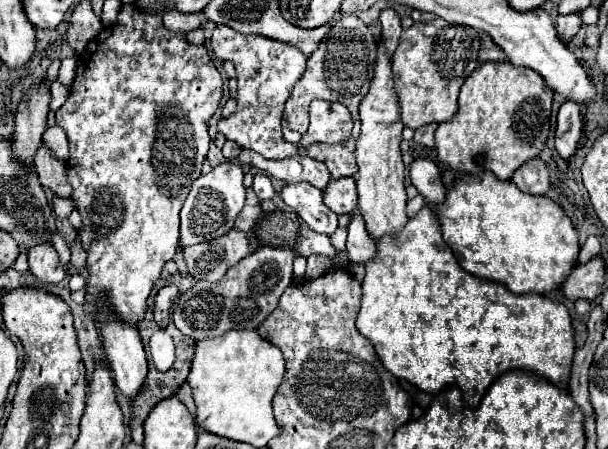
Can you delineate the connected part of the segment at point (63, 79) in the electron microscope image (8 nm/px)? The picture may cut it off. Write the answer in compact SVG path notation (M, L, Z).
M75 56L61 60L61 68L59 68L59 76L57 76L57 80L59 80L61 84L71 84L71 82L73 82L73 76L75 76L75 64L77 64Z

